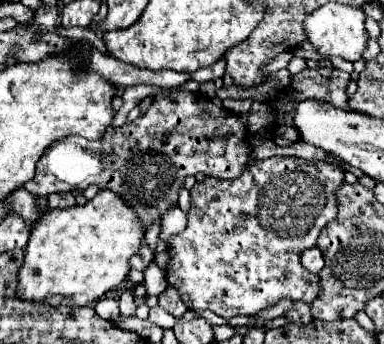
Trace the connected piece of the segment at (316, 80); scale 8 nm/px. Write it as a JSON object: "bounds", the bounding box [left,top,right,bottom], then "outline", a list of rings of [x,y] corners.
{"bounds":[291,69,349,109],"outline":[[[305,69],[297,75],[291,75],[291,87],[299,91],[299,99],[307,99],[307,97],[317,97],[321,101],[331,101],[333,105],[341,105],[343,109],[347,107],[347,83],[349,83],[349,73],[343,73],[339,69],[333,71],[331,77],[323,77],[319,75],[317,69]]]}

